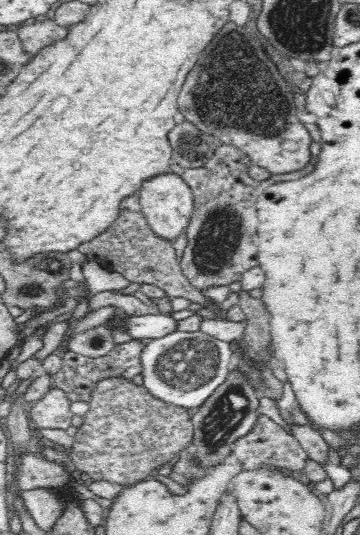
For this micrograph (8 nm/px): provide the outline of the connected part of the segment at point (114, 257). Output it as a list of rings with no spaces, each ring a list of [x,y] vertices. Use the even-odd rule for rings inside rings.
[[[131,194],[131,196],[122,198],[121,201],[115,222],[99,236],[87,242],[81,242],[77,246],[79,252],[85,254],[88,260],[119,272],[130,282],[154,284],[171,298],[188,295],[191,302],[203,304],[206,297],[199,292],[199,289],[191,285],[182,273],[182,268],[177,262],[173,241],[153,232],[142,212],[138,195]]]

